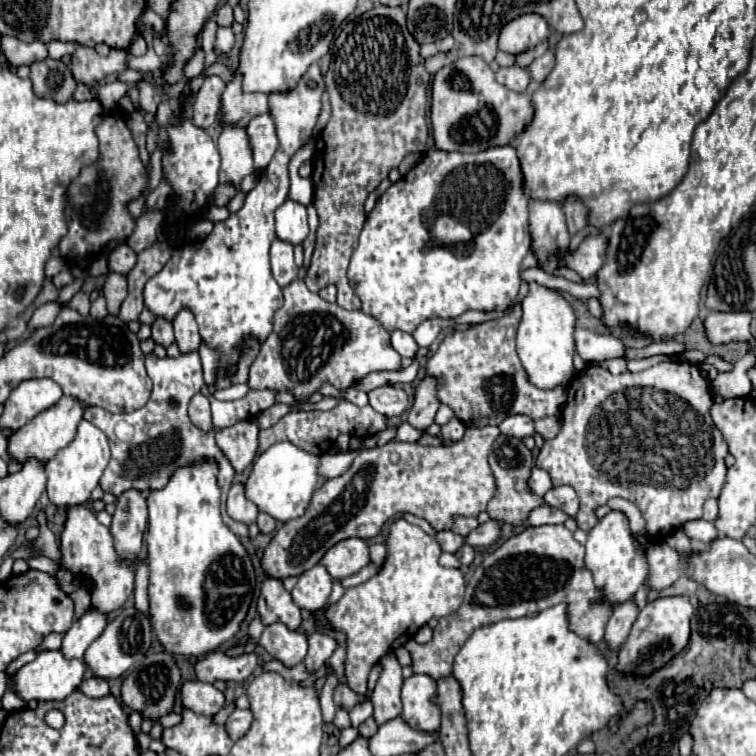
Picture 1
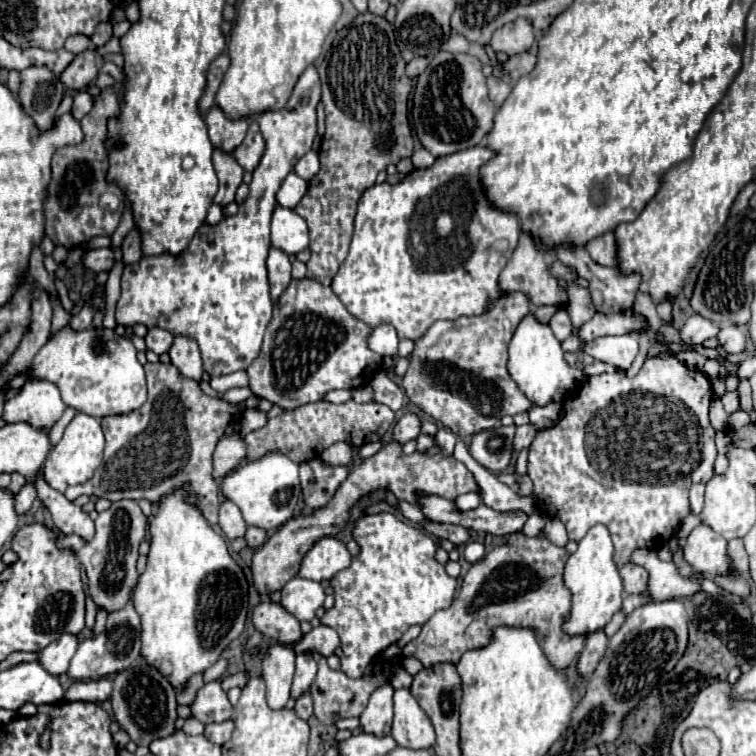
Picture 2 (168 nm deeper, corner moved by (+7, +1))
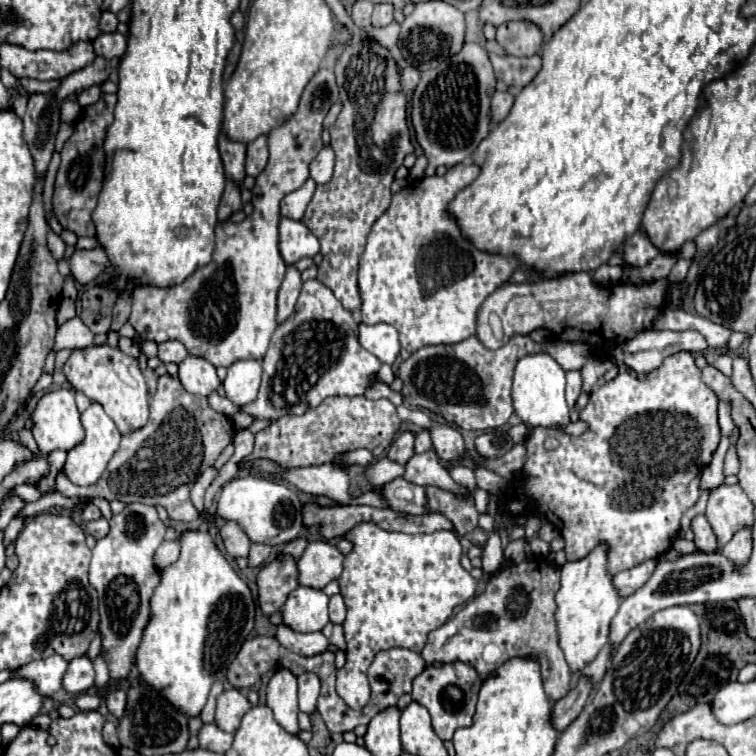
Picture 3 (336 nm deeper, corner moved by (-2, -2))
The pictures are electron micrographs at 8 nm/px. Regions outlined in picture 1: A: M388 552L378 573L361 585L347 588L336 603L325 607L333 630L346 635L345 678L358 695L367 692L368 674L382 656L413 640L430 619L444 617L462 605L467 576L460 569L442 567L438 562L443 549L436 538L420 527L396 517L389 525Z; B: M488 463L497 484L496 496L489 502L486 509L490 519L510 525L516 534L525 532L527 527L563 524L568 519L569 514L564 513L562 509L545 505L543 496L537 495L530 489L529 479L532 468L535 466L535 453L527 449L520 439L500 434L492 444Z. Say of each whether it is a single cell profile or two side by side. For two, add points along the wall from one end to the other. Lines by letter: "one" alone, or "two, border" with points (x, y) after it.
A: one
B: two, border (544, 505), (536, 508), (527, 517), (525, 520), (527, 526)

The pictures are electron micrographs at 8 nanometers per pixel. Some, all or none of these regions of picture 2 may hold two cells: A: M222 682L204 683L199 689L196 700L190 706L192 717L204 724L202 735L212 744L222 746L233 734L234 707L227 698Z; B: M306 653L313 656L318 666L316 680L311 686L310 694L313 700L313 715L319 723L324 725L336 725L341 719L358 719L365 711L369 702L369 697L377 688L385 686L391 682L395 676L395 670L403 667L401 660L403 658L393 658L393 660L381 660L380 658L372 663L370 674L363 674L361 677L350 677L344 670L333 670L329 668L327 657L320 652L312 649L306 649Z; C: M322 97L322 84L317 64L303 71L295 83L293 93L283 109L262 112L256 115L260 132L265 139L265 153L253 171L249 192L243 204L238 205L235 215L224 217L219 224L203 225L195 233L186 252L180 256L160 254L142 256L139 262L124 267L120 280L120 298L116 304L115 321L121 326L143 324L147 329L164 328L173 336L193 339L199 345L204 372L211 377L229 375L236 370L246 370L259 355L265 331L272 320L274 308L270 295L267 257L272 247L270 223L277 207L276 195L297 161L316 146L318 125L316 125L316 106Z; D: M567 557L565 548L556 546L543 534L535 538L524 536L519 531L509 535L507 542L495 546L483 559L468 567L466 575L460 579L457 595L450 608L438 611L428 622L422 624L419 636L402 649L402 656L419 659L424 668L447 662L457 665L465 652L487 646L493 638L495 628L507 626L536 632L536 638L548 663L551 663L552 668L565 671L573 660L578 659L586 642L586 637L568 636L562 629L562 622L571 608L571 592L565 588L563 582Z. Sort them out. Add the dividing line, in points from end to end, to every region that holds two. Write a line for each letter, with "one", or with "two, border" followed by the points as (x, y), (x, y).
A: two, border (231, 720), (210, 722), (204, 725)
B: one
C: one
D: one

